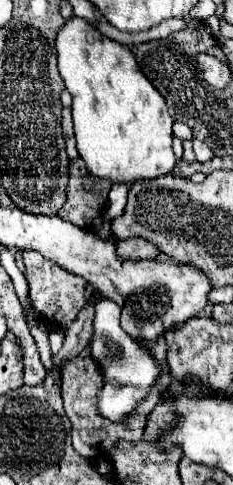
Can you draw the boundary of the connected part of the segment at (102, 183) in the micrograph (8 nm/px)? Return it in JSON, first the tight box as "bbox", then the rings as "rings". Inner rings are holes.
{"bbox":[58,158,110,230],"rings":[[[76,158],[70,162],[70,186],[68,186],[68,200],[60,208],[58,216],[74,222],[76,226],[84,230],[92,230],[94,218],[102,214],[108,202],[108,190],[110,182],[108,180],[96,180],[96,188],[92,192],[86,192],[82,188],[82,178],[84,178],[86,168],[82,164],[82,158]]]}

